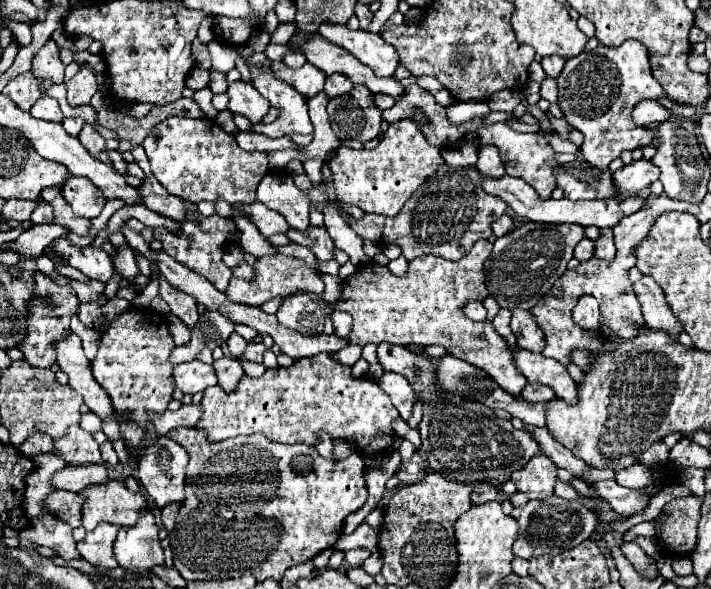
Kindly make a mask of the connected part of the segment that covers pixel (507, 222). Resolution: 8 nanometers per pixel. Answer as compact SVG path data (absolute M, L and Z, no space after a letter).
M502 215L500 219L496 219L492 223L492 231L494 231L496 237L502 237L502 235L506 235L512 229L512 225L514 225L514 221L510 219L510 215Z

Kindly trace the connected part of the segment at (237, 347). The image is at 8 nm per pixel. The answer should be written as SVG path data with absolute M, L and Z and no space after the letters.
M235 332L234 335L230 336L230 339L228 339L226 343L228 343L228 349L230 349L230 353L232 353L234 357L242 355L244 349L246 349L246 346L248 345L248 342L244 341L240 335L236 335Z

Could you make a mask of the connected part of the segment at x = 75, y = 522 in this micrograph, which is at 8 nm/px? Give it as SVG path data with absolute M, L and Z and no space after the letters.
M52 491L48 499L42 503L42 507L54 513L56 517L64 519L68 525L78 527L82 519L82 503L84 503L84 497L80 493Z

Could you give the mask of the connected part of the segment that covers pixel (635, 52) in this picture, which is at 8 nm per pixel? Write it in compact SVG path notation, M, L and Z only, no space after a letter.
M628 39L620 47L600 45L594 51L566 59L558 77L558 105L566 121L584 135L584 145L580 147L584 161L600 169L608 169L624 149L632 151L652 143L650 129L636 125L630 113L638 101L658 97L664 97L664 91L652 77L648 49L636 39Z

